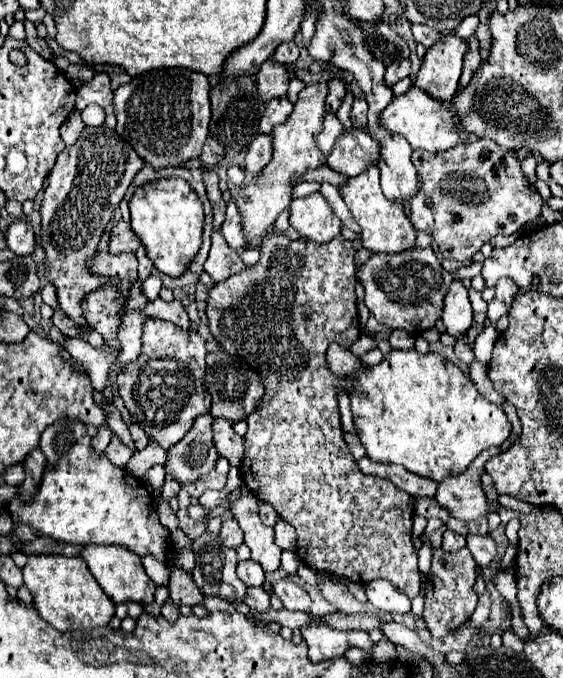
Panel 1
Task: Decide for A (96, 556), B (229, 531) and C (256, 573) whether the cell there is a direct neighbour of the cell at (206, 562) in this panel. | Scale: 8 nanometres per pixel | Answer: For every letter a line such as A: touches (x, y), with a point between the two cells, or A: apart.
A: apart
B: touches (224, 544)
C: touches (238, 576)

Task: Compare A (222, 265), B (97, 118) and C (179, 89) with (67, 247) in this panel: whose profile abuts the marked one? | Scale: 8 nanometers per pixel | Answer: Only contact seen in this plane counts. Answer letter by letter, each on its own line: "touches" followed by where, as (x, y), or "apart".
A: apart
B: touches (94, 126)
C: touches (129, 144)

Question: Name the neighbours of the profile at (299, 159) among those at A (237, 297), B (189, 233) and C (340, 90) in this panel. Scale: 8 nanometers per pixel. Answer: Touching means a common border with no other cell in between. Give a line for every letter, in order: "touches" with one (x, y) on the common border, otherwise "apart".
A: touches (264, 235)
B: apart
C: touches (326, 97)

